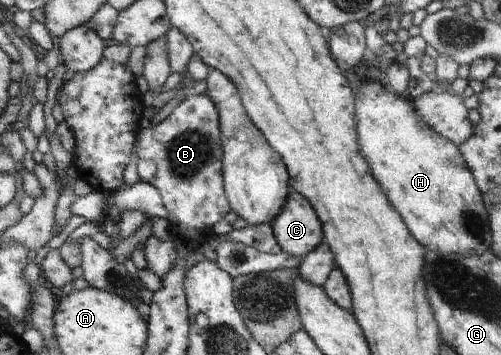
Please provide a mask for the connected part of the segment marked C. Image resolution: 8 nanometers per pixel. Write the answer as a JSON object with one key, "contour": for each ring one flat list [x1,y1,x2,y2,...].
{"contour":[[289,191,279,214,270,221,275,242,282,252,302,258,322,241,323,232,315,212,299,194]]}

